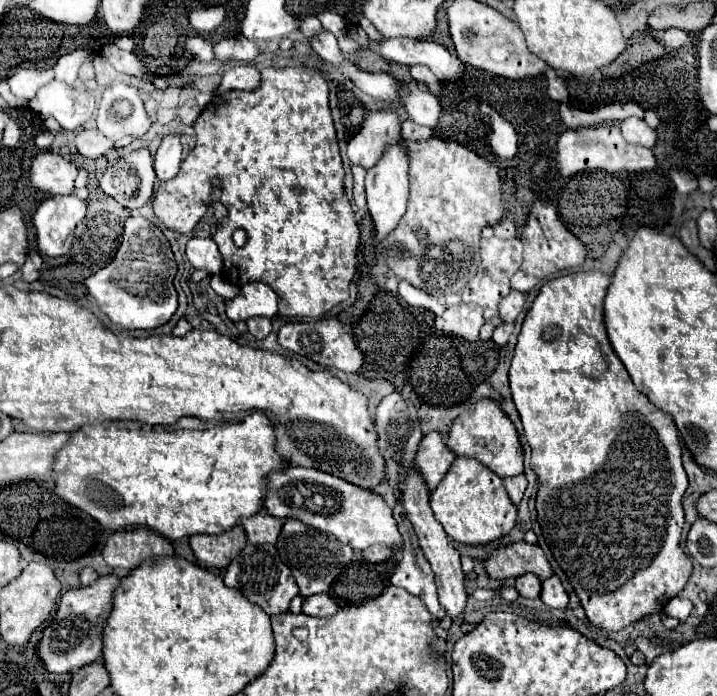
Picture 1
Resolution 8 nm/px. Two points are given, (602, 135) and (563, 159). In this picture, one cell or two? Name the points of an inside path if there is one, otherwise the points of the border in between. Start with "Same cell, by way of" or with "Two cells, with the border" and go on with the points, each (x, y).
Same cell, by way of (582, 141)

